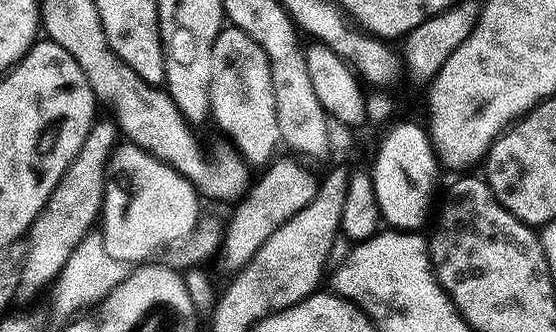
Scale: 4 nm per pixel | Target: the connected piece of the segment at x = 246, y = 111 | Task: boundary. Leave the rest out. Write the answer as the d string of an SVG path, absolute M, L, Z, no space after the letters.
M235 29L220 32L213 49L212 119L226 134L248 165L273 162L282 140L276 116L276 98L266 53L246 33Z

